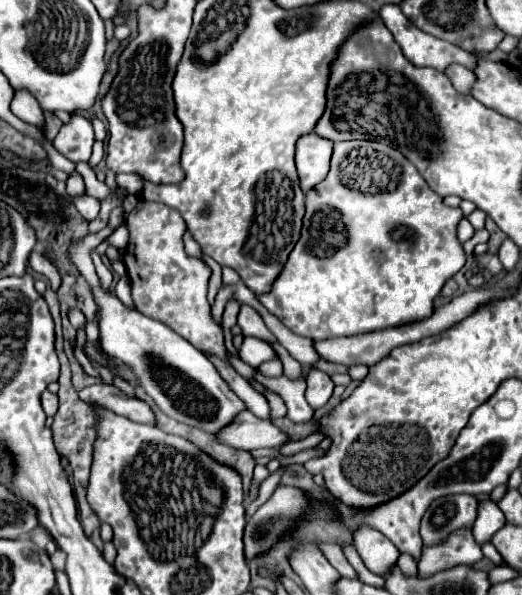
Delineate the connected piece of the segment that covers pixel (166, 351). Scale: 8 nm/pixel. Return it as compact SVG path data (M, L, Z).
M105 227L95 234L88 234L82 242L76 242L76 246L70 248L74 264L94 288L100 318L100 344L104 352L122 360L134 370L134 374L138 374L140 386L148 396L152 396L152 400L164 414L208 434L218 434L246 408L244 402L220 378L214 364L188 340L184 340L180 334L174 334L174 330L170 330L166 324L154 318L146 318L132 308L126 308L112 292L100 288L90 250L96 248L113 231L114 229Z

